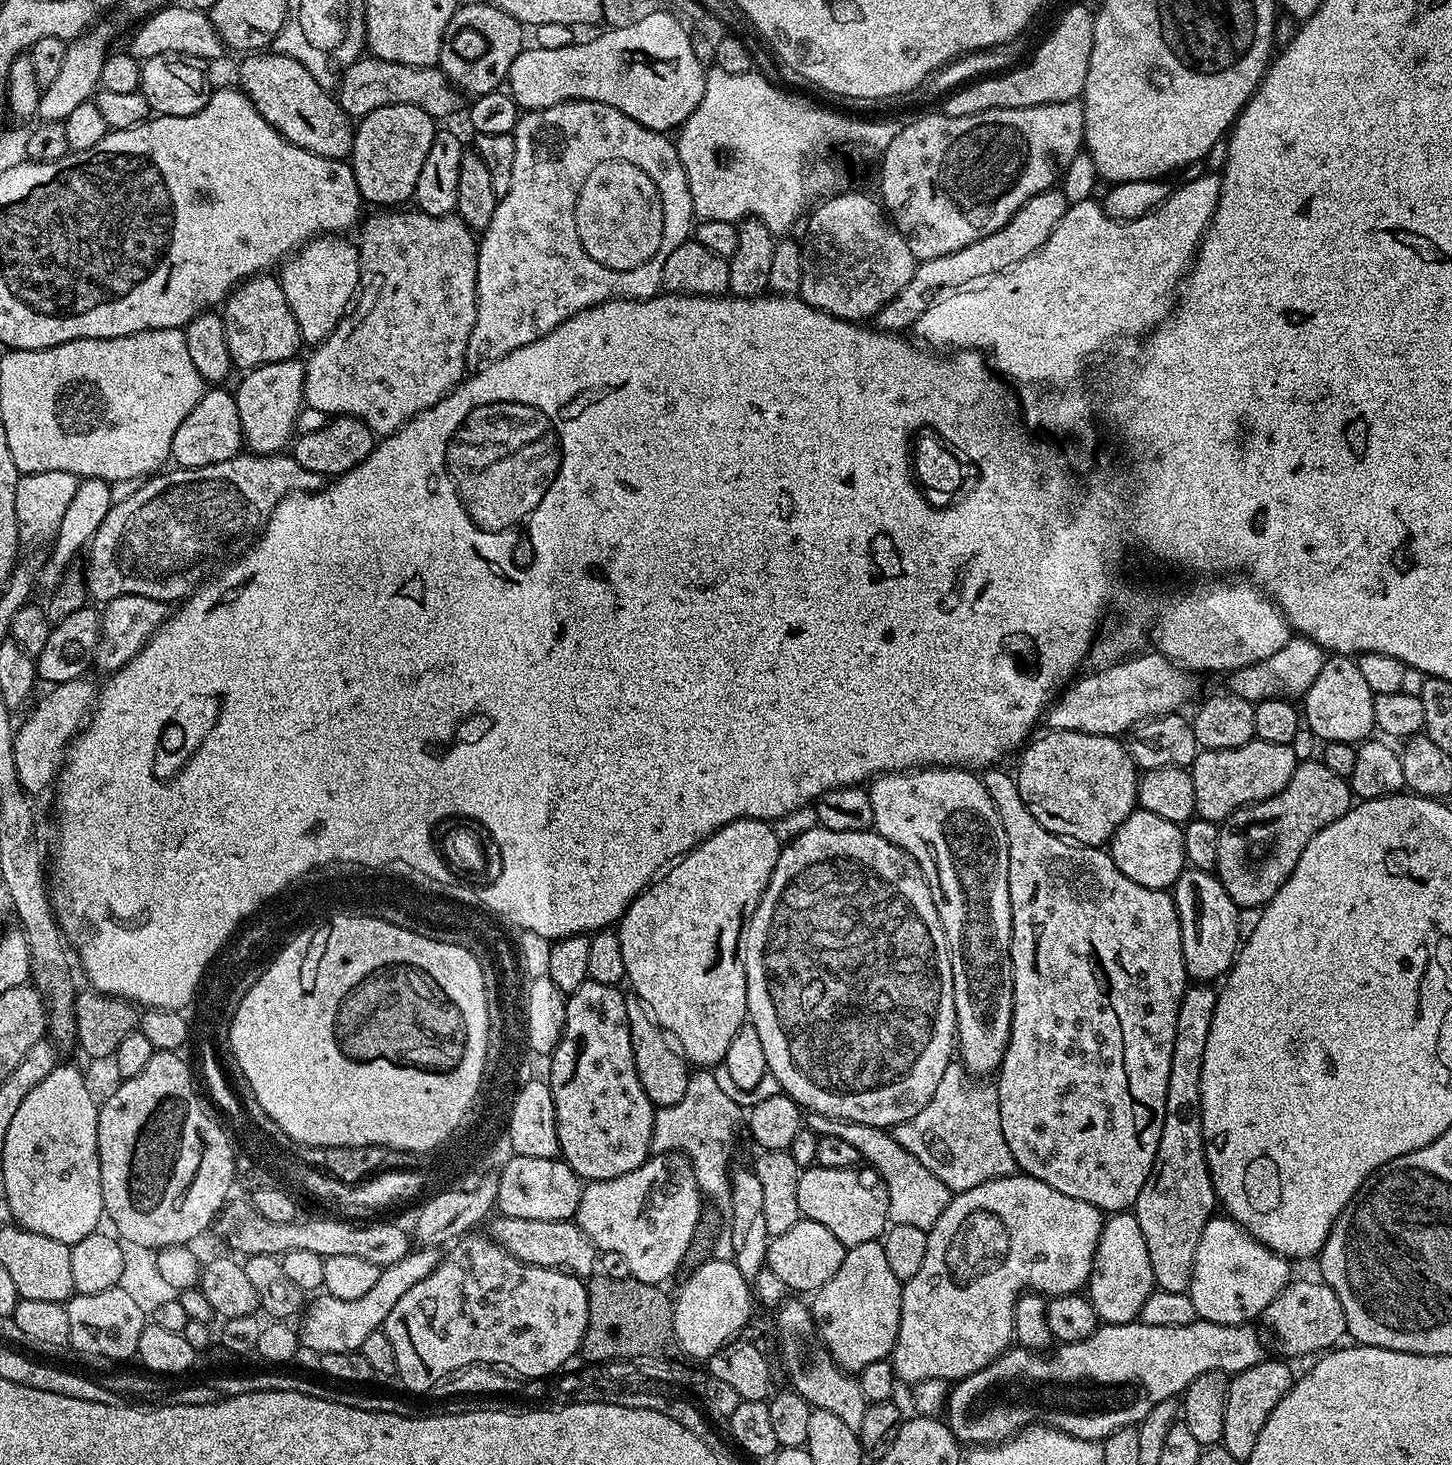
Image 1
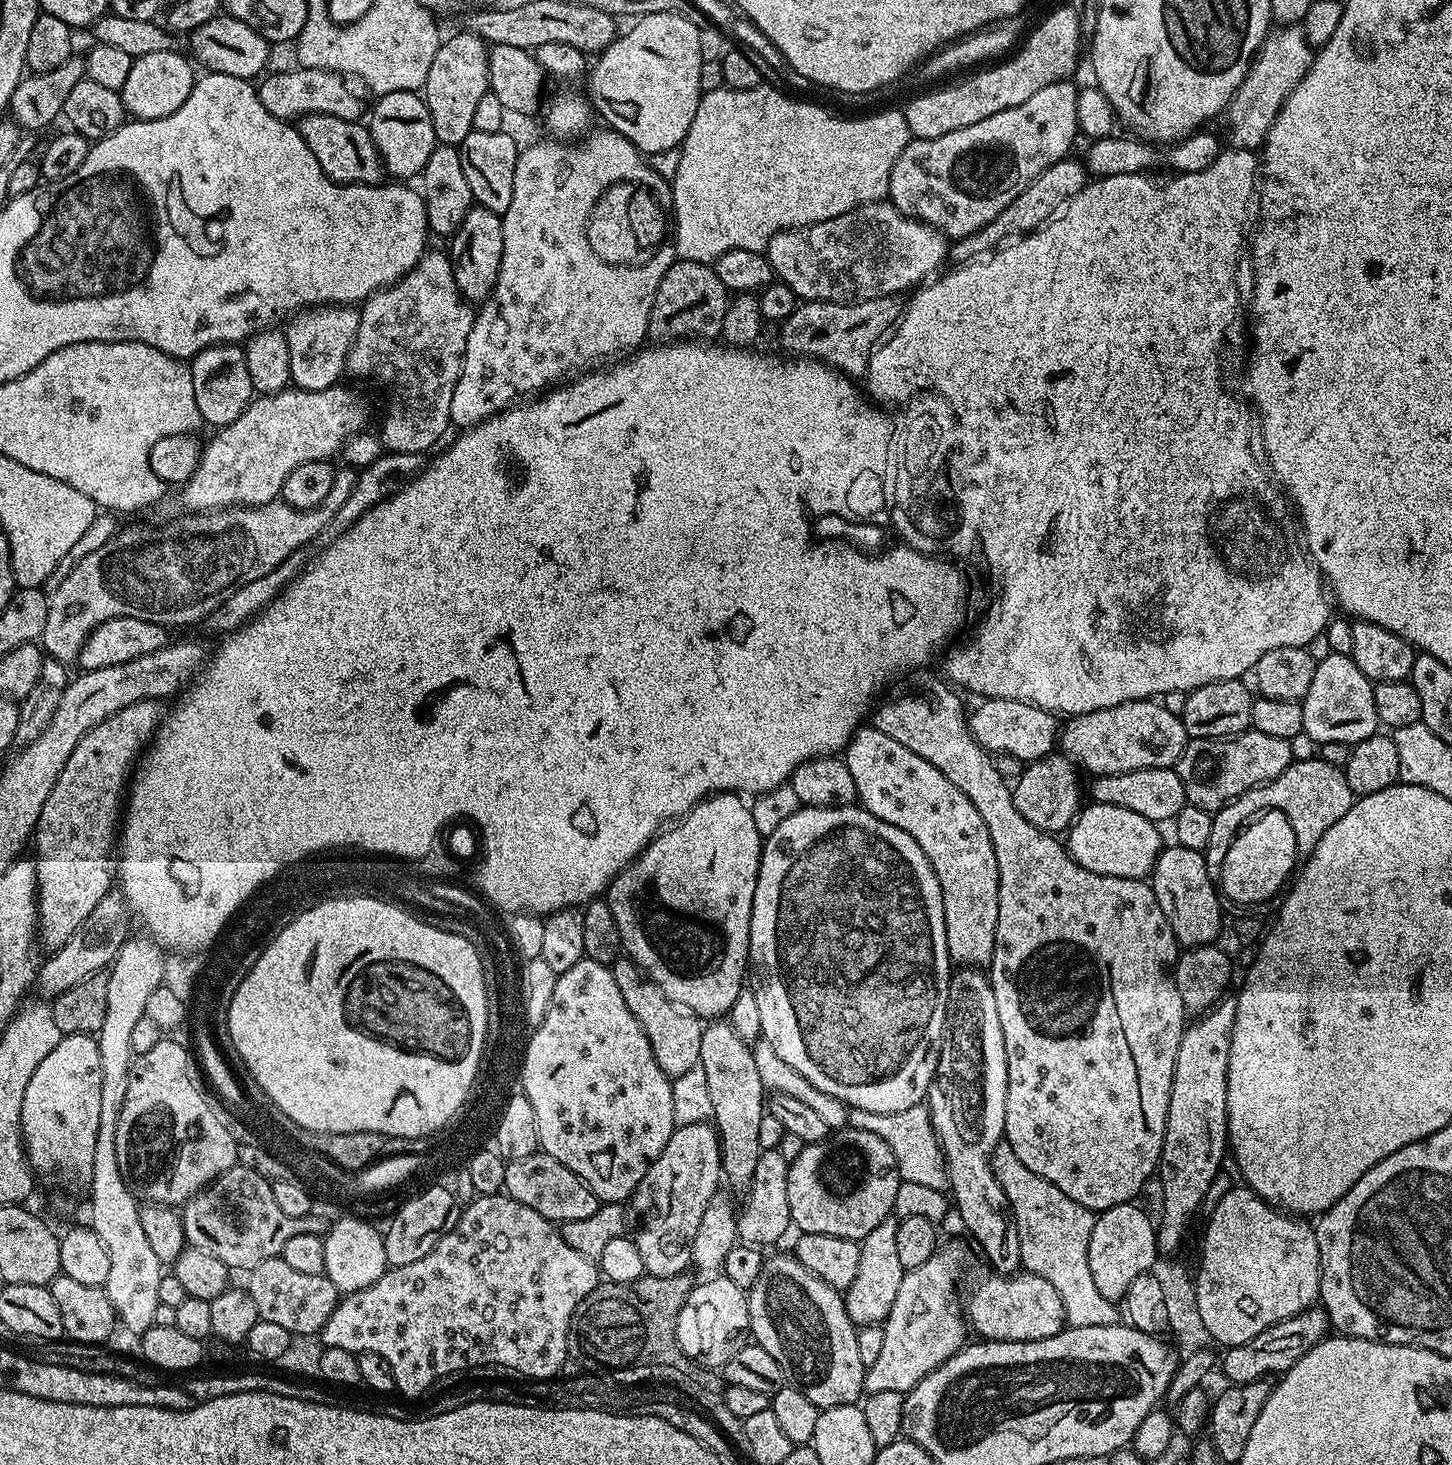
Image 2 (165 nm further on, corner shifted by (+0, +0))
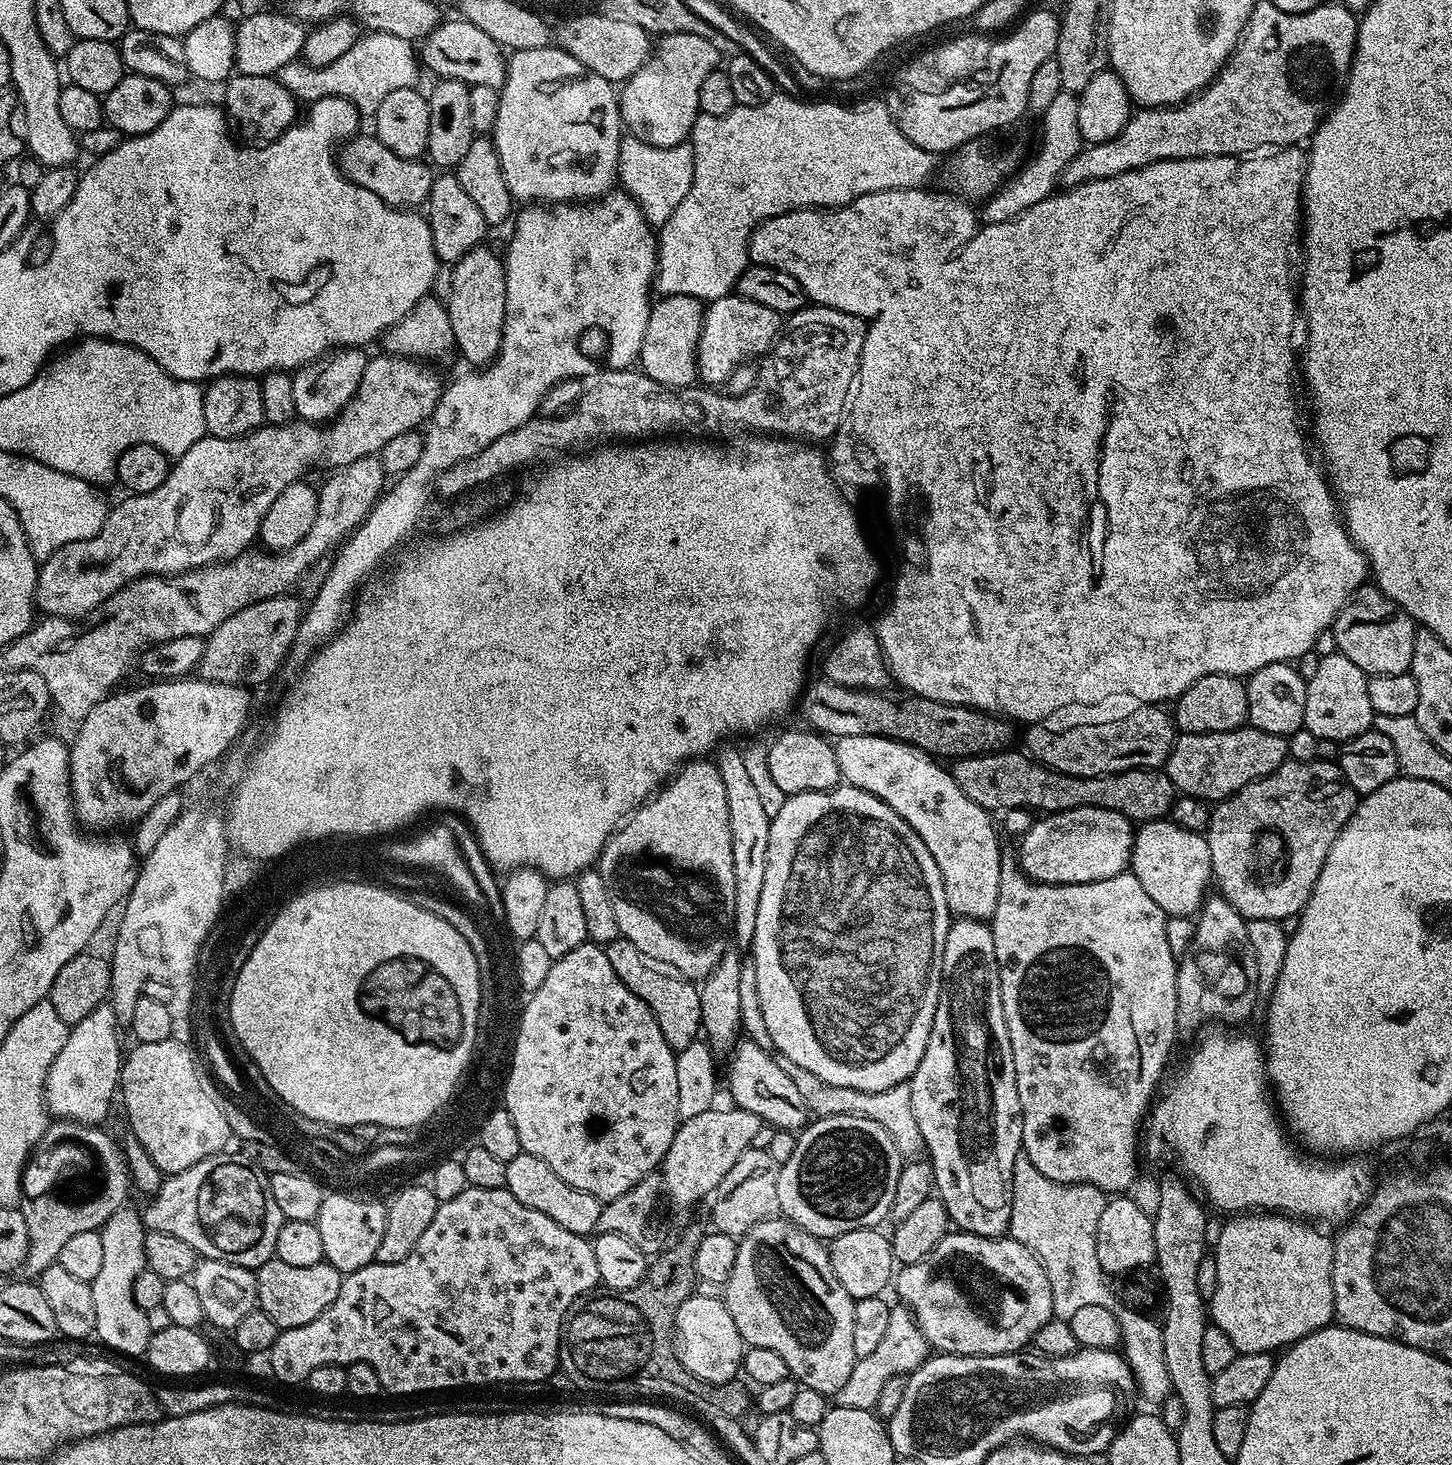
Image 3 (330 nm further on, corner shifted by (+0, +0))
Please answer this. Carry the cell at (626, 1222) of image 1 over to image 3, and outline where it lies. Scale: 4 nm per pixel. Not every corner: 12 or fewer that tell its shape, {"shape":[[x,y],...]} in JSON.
{"shape":[[720,1106],[683,1121],[662,1186],[678,1207],[711,1197],[752,1147],[758,1114]]}

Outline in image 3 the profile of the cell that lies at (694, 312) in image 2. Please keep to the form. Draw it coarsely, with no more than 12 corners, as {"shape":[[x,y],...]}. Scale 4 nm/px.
{"shape":[[660,296],[639,371],[663,388],[697,383],[705,301]]}

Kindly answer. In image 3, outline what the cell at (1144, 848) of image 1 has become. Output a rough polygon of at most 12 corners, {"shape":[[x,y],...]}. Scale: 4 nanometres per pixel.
{"shape":[[1114,810],[1044,814],[1019,837],[1039,884],[1129,871],[1133,821]]}

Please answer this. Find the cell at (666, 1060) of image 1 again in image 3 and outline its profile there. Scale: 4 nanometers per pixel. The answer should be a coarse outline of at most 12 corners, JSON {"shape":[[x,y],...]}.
{"shape":[[623,938],[604,948],[614,974],[650,1006],[682,1051],[702,1032],[693,981],[657,966]]}

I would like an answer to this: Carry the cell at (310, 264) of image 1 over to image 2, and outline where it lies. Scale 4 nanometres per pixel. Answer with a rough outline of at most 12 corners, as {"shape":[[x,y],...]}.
{"shape":[[313,306],[286,324],[291,383],[337,387],[360,308]]}

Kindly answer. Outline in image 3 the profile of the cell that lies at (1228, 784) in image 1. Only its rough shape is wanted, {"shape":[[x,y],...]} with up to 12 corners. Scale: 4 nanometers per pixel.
{"shape":[[1251,726],[1176,737],[1177,793],[1219,802],[1289,759]]}

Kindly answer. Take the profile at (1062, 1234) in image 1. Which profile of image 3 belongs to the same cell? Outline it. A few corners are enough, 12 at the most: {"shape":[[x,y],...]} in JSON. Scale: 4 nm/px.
{"shape":[[893,1306],[886,1335],[857,1359],[835,1403],[873,1411],[890,1378],[928,1359],[911,1312]]}

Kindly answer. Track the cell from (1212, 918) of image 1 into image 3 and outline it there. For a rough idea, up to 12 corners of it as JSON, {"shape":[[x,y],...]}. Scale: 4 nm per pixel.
{"shape":[[1170,818],[1132,838],[1132,875],[1165,916],[1195,917],[1213,883],[1207,835]]}

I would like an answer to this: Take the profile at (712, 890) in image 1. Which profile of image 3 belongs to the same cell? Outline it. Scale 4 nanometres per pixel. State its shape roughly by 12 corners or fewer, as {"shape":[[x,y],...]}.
{"shape":[[688,761],[604,843],[623,939],[700,982],[730,944],[722,774]]}

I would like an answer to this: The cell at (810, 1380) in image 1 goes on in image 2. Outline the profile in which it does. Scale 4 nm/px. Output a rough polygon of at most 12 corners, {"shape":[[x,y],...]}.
{"shape":[[795,1255],[747,1289],[755,1343],[821,1410],[865,1395],[843,1295]]}

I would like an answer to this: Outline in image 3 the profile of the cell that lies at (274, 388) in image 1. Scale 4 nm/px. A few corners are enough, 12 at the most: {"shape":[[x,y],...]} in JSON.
{"shape":[[373,355],[321,426],[205,435],[39,565],[80,622],[143,576],[233,560],[274,498],[427,425],[431,363]]}

